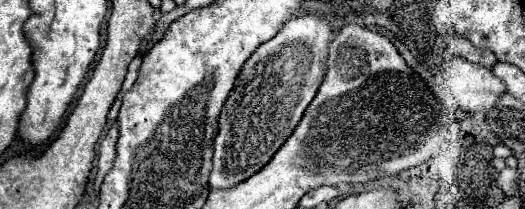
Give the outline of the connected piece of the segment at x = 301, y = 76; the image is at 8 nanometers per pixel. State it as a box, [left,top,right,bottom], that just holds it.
[210,16,332,188]

